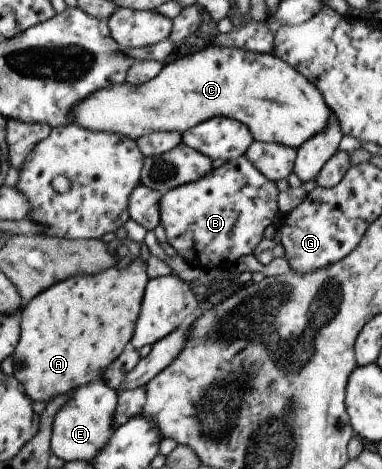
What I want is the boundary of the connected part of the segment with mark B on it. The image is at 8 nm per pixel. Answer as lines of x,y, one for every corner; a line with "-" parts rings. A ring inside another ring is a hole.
244,155
212,169
203,178
169,189
159,199
159,224
164,229
166,243
184,259
206,265
224,266
232,264
240,255
252,254
256,244
269,234
276,208
275,183
265,178

